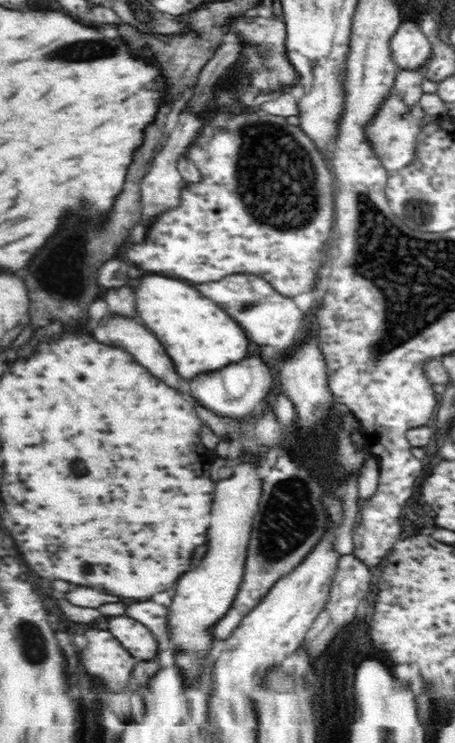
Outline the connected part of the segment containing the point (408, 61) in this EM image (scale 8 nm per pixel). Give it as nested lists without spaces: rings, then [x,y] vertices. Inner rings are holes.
[[[406,19],[399,24],[398,30],[390,40],[394,61],[402,69],[417,69],[426,64],[432,47],[428,37],[422,31],[419,19]]]

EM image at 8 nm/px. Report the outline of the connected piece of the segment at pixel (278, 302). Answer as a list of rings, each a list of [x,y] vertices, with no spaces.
[[[232,274],[230,278],[222,278],[218,282],[210,282],[198,286],[198,290],[212,298],[214,302],[222,304],[222,308],[244,328],[244,332],[256,344],[294,344],[300,336],[304,313],[292,301],[292,297],[285,297],[270,285],[270,282],[258,278],[256,274]]]

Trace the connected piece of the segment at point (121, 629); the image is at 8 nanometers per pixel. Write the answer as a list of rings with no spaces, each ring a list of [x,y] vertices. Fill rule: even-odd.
[[[110,616],[108,626],[110,632],[137,660],[150,660],[156,656],[157,641],[154,633],[138,620],[132,620],[130,616]]]

